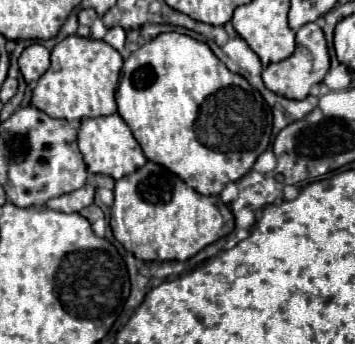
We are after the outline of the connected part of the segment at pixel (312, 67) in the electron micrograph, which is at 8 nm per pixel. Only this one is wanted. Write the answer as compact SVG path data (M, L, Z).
M305 24L303 28L297 30L295 52L283 62L269 64L263 70L263 82L271 92L275 92L279 96L285 96L289 100L303 100L309 96L309 92L315 84L323 82L323 76L327 74L327 70L329 70L329 52L327 52L327 42L325 42L323 30L317 24Z

